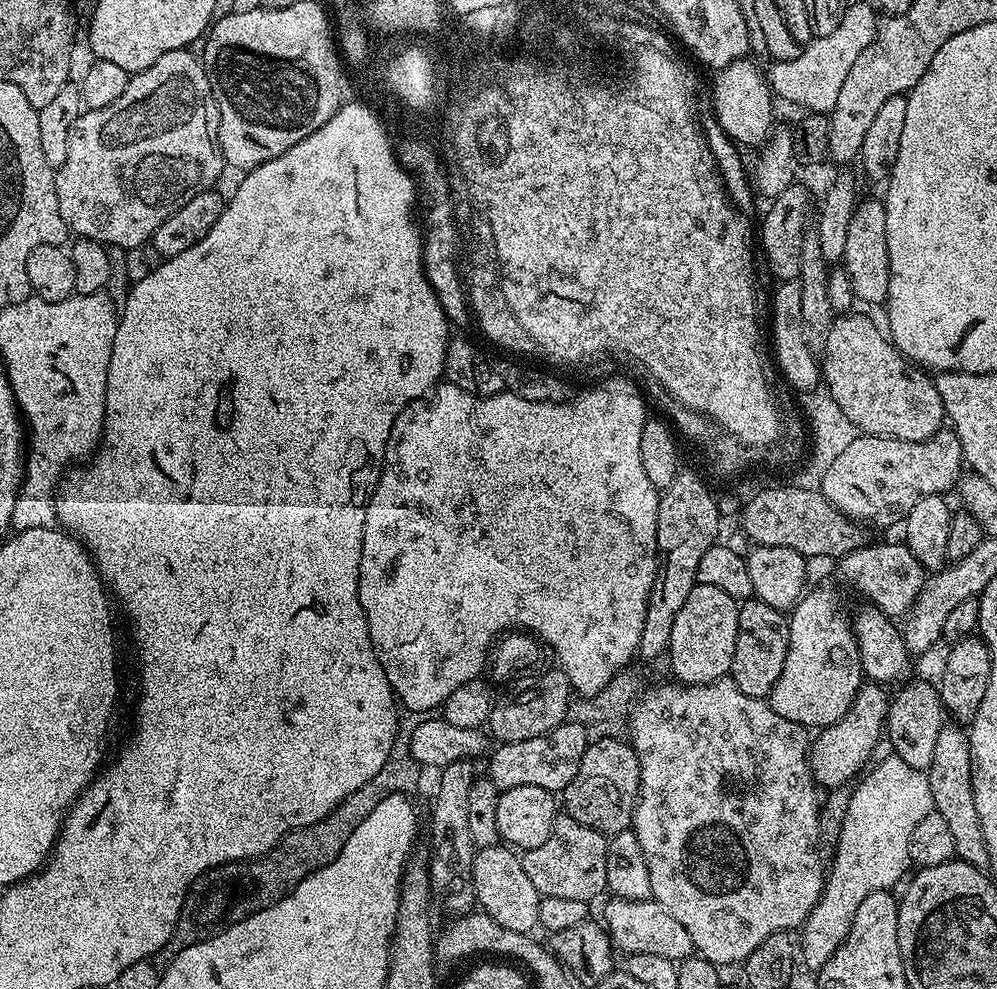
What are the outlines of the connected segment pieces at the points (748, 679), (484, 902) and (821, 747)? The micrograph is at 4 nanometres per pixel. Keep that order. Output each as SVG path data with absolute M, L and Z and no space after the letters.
M755 598L743 601L738 614L738 642L734 642L734 662L730 678L747 696L766 698L772 693L788 649L788 616L781 609L766 606Z
M499 843L479 849L472 860L472 885L476 891L475 903L494 918L498 926L527 933L537 927L541 894L534 890L534 882L530 882L526 874L523 859L511 847Z
M873 682L863 683L856 692L851 709L839 719L839 722L823 729L817 735L820 736L817 740L815 737L811 741L809 768L813 780L819 787L826 786L825 789L831 790L838 785L849 783L872 760L872 752L877 747L877 741L883 737L888 717L890 696L885 692L887 691L881 685Z

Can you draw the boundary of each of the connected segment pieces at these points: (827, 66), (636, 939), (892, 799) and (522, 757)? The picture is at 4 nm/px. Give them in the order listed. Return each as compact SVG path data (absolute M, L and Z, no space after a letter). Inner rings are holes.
M849 3L844 10L844 17L842 18L842 22L838 26L838 30L834 30L830 34L826 34L825 36L818 36L813 38L802 50L802 54L796 60L777 60L771 66L772 69L767 69L766 79L775 95L777 97L780 96L784 100L789 100L792 104L797 104L798 107L804 108L800 110L807 110L808 112L823 112L825 114L831 113L831 110L834 105L838 102L838 94L842 91L842 82L846 82L846 74L850 74L850 66L854 66L854 61L858 58L858 54L862 54L862 50L866 50L866 46L870 46L870 42L874 38L874 34L876 33L876 26L878 23L878 12L875 7L872 8L868 4L852 4Z
M609 899L609 904L604 908L603 923L606 925L608 937L613 945L620 948L624 954L658 954L662 958L674 961L687 960L693 955L694 949L690 934L663 906L655 900L618 900Z
M895 754L884 762L873 763L858 783L849 798L837 850L824 878L824 895L798 932L798 952L808 970L818 970L842 946L866 894L895 889L895 884L909 875L910 834L934 810L927 775Z
M565 722L559 724L554 730L550 730L546 734L542 734L538 738L526 738L522 742L510 742L509 744L501 743L500 749L489 755L487 779L494 782L494 786L499 788L501 792L510 790L514 786L542 786L542 790L553 794L563 793L566 786L570 786L570 782L574 782L574 774L578 774L578 766L582 762L582 754L586 754L590 741L586 730L581 724Z

